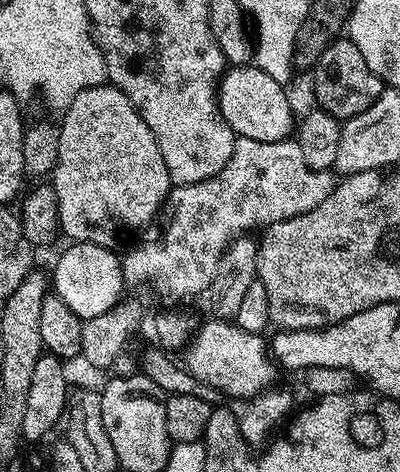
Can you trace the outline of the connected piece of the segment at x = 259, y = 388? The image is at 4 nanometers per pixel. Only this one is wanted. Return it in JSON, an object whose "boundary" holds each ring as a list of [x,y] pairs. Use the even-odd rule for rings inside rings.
{"boundary":[[[209,320],[204,327],[192,334],[183,351],[182,366],[198,380],[218,388],[225,399],[244,398],[251,400],[264,390],[273,389],[272,382],[278,375],[278,367],[270,353],[269,343],[264,334],[246,332],[238,328],[235,321]]]}

